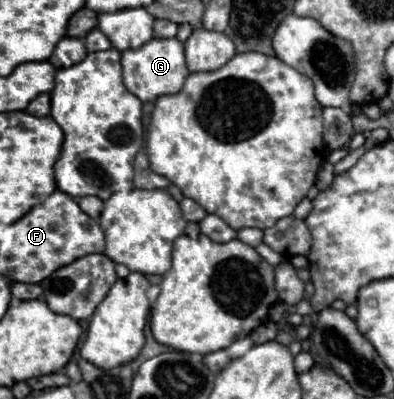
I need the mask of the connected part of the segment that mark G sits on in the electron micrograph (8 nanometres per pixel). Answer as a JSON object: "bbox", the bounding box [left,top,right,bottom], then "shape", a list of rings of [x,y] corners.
{"bbox":[121,38,189,102],"shape":[[[151,38],[141,48],[121,52],[123,84],[143,102],[153,102],[165,94],[177,94],[183,88],[189,70],[185,66],[184,43],[177,38]]]}

